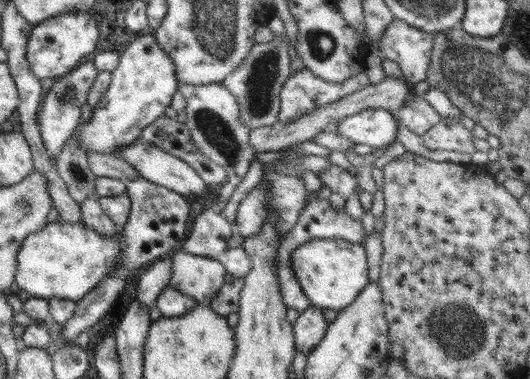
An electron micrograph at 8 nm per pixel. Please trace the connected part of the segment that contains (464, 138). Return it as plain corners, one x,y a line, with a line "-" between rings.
441,118
441,121
431,127
421,136
423,145
441,153
444,151
459,151
472,154
476,151
472,131
453,118

